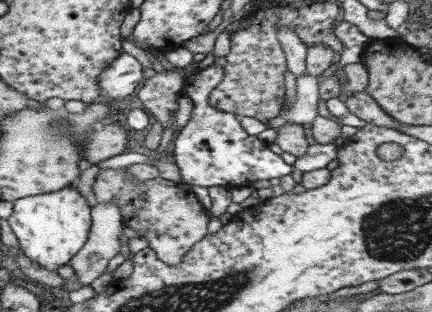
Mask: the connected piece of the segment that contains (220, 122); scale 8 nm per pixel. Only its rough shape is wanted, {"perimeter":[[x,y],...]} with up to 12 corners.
{"perimeter":[[214,63],[184,78],[193,104],[169,160],[186,186],[230,191],[292,168],[238,116],[212,108]]}

